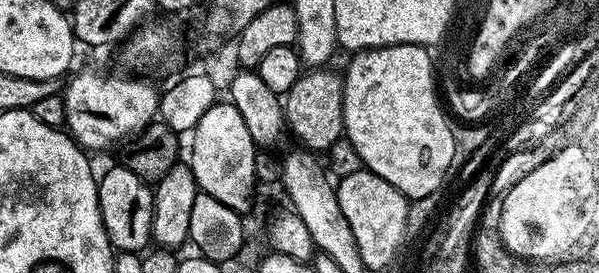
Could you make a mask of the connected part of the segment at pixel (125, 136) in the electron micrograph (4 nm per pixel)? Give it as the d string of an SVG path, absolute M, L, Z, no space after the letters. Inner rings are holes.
M88 68L71 81L63 90L66 131L81 148L100 152L112 148L119 140L131 141L140 135L149 124L157 119L161 93L144 78L131 75L103 76ZM93 148L93 149L92 149Z

